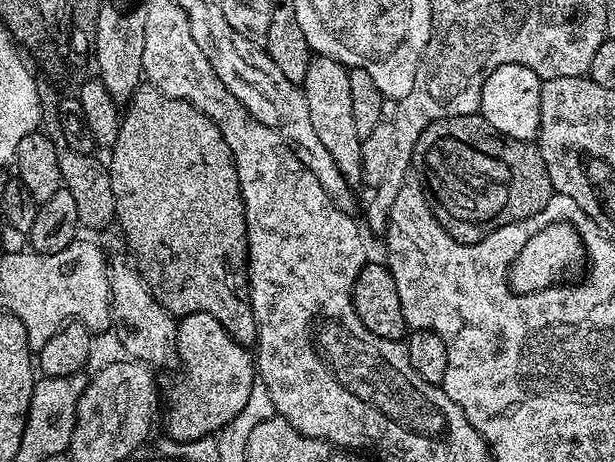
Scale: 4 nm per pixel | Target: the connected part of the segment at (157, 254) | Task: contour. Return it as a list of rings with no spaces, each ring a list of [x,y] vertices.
[[[141,86],[136,89],[132,99],[126,105],[126,111],[121,115],[118,138],[110,149],[109,156],[112,157],[106,160],[106,167],[110,174],[110,186],[114,186],[115,223],[120,224],[121,230],[124,231],[124,240],[128,243],[129,250],[132,251],[133,258],[131,259],[134,261],[134,267],[144,280],[144,285],[152,291],[152,297],[170,315],[177,318],[189,316],[195,312],[210,314],[210,318],[218,318],[218,322],[226,326],[226,330],[239,344],[255,345],[256,319],[252,309],[252,299],[248,293],[248,274],[245,271],[248,266],[248,227],[244,217],[244,199],[240,193],[240,183],[234,166],[234,158],[230,154],[230,146],[222,138],[216,123],[205,112],[198,111],[193,104],[187,104],[184,100],[176,100],[173,96],[162,94],[157,88]]]

